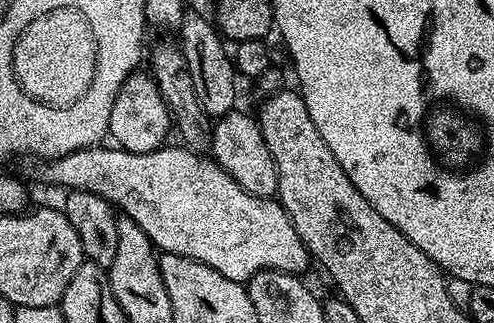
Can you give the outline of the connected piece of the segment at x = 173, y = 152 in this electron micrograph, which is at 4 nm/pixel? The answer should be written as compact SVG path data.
M117 145L106 146L85 147L59 159L43 162L43 181L104 197L104 201L108 201L125 218L136 221L136 225L140 225L140 229L148 233L159 252L167 251L180 257L195 259L240 284L245 284L262 270L302 273L312 263L309 249L302 243L288 213L277 198L256 197L240 189L240 185L236 185L236 181L232 181L232 177L213 158L183 145L163 145L148 153L123 151Z

